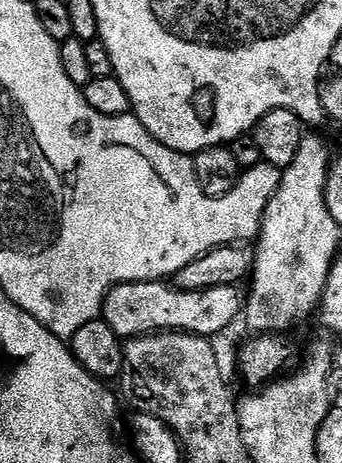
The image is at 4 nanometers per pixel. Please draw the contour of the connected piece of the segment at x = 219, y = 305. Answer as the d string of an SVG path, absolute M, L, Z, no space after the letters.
M159 280L116 284L106 294L102 318L121 338L154 336L162 332L187 332L190 336L216 338L219 332L226 331L235 320L241 319L246 296L240 290L231 284L201 292L183 292L181 288Z

